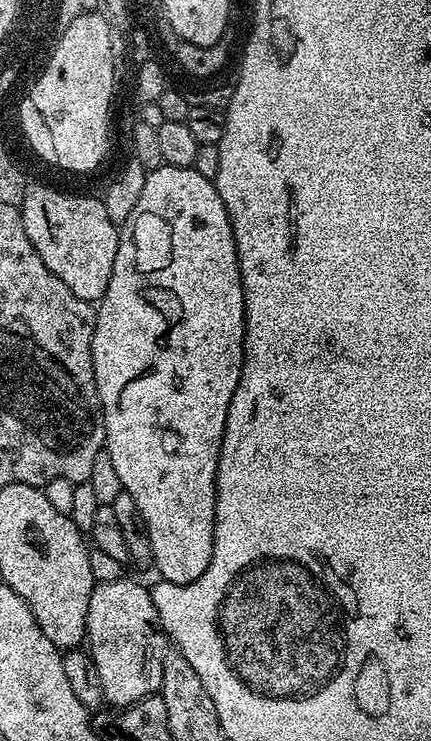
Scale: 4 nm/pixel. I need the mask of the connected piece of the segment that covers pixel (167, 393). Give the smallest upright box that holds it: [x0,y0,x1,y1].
[92,163,244,584]

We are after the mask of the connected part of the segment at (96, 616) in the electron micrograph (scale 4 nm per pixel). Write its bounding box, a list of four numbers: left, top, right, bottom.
[86,579,166,710]

